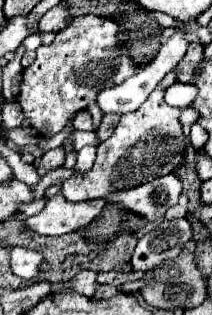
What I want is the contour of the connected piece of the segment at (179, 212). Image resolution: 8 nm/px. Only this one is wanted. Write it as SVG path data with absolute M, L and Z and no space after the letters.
M180 196L180 202L176 204L176 208L172 208L172 210L166 212L166 218L168 220L172 220L172 218L184 218L186 212L188 212L188 198Z

